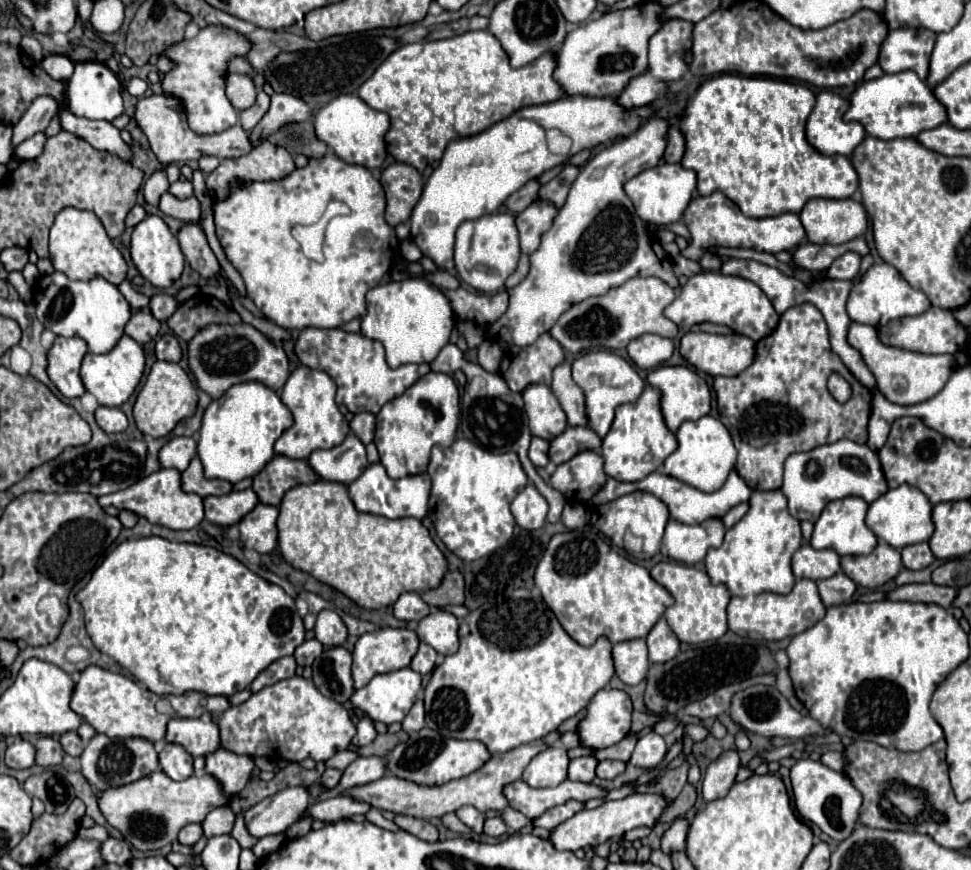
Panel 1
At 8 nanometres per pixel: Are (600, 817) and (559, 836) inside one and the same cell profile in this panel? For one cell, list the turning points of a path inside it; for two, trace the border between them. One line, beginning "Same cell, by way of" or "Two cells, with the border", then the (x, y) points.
Same cell, by way of (584, 841)

